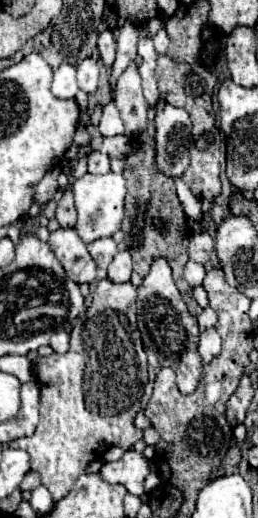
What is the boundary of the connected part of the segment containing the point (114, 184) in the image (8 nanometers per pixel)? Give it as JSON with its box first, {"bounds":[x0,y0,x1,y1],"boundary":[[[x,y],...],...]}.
{"bounds":[72,173,126,243],"boundary":[[[86,173],[80,179],[74,181],[72,185],[74,191],[74,205],[78,213],[76,221],[76,231],[84,243],[92,243],[94,239],[100,237],[112,237],[124,219],[124,195],[126,195],[126,181],[122,175],[116,173],[106,173],[106,175],[92,175]]]}

